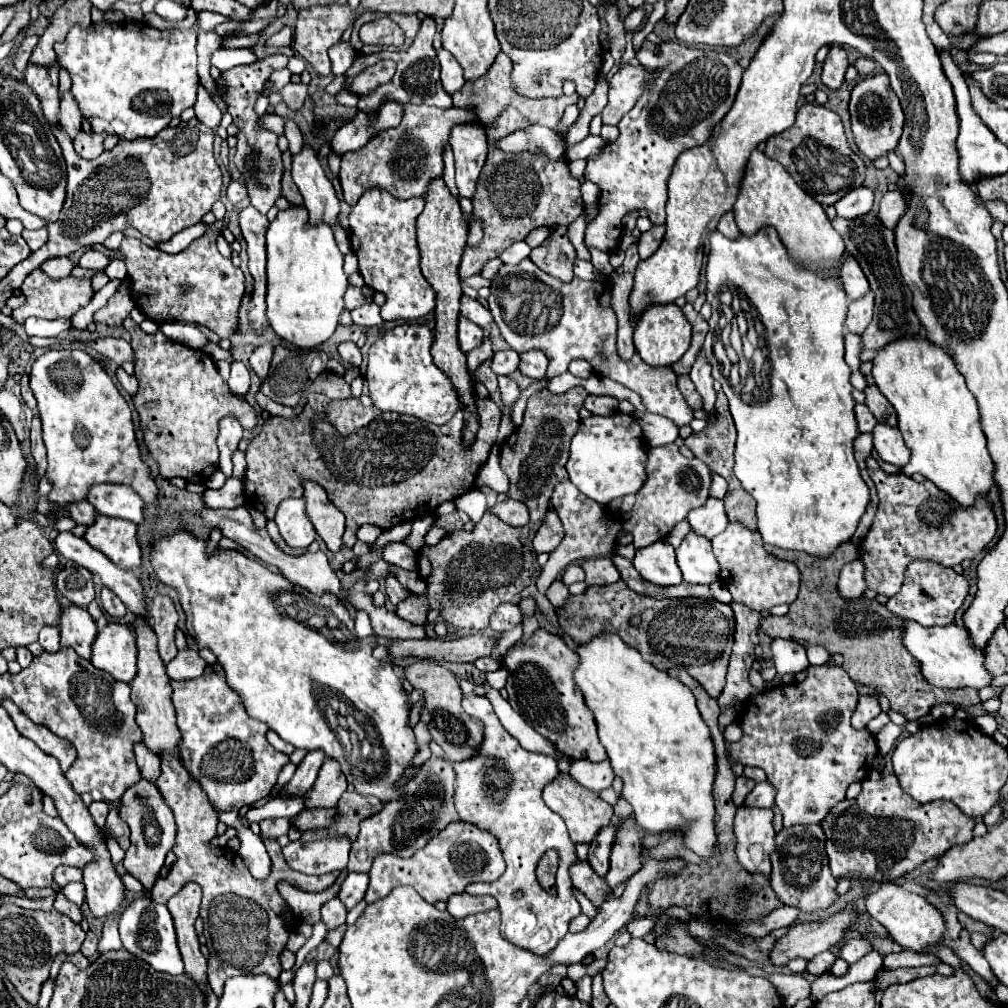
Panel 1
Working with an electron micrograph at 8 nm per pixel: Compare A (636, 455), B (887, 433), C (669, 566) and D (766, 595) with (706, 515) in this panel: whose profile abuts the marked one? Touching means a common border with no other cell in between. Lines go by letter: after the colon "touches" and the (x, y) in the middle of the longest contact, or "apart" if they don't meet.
A: apart
B: apart
C: apart
D: touches (720, 532)

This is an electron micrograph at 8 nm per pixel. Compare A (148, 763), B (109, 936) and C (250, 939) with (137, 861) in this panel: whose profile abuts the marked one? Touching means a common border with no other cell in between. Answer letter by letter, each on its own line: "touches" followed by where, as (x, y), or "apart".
A: touches (148, 780)
B: apart
C: touches (171, 811)

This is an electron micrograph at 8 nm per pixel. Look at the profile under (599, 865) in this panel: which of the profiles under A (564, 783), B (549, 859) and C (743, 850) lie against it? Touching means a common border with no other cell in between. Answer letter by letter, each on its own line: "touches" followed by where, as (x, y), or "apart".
A: touches (599, 832)
B: apart
C: apart

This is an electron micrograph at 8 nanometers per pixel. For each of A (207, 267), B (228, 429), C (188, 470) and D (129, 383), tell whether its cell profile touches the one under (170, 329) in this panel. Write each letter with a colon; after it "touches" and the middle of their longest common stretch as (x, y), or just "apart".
A: touches (180, 322)
B: apart
C: touches (176, 341)
D: apart

